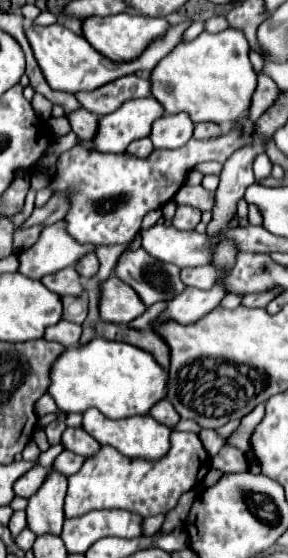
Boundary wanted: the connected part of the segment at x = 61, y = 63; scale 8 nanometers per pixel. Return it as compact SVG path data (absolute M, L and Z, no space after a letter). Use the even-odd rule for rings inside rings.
M181 22L181 24L173 24L169 26L169 32L165 32L163 36L159 36L157 40L153 40L149 44L149 48L145 48L145 54L131 60L131 62L111 62L109 58L101 56L95 48L89 46L89 42L83 36L73 34L71 30L67 30L61 24L51 24L51 26L37 26L37 24L27 24L25 26L25 36L33 48L35 60L47 80L47 84L53 90L65 90L65 92L79 92L79 90L95 90L115 78L121 78L125 74L135 74L139 70L149 72L163 56L167 56L171 52L171 48L175 48L181 38L183 32L191 26L191 22Z

